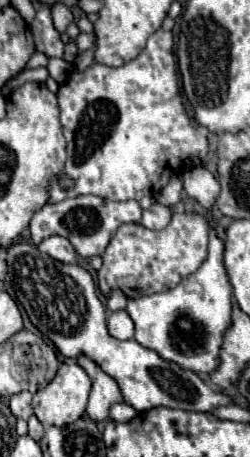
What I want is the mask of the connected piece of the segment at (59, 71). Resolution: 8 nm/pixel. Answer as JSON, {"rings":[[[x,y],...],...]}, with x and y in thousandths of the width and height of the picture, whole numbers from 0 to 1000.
{"rings":[[[200,129],[200,138],[192,138],[192,160],[200,160],[200,168],[216,173],[216,177],[232,177],[232,182],[248,182],[256,173],[264,173],[264,164],[272,164],[272,155],[288,151],[288,142],[280,138],[264,138],[256,129]]]}

